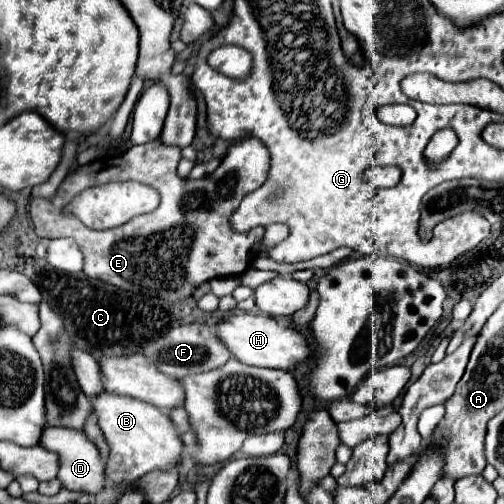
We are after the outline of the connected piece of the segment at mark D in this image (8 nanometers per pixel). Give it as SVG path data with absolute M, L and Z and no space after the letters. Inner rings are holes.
M44 428L40 446L54 452L58 456L60 468L58 468L58 480L62 482L64 488L76 490L76 492L88 492L96 494L104 488L106 484L106 474L104 474L104 460L98 454L98 448L86 438L84 432L74 432L70 428Z

